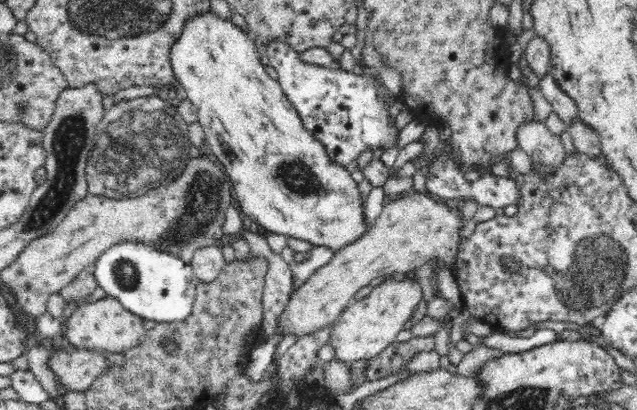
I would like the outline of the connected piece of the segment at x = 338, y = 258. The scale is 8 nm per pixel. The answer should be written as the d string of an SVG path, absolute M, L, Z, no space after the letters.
M427 193L387 203L375 223L357 240L334 251L327 264L292 290L285 310L275 322L275 334L281 338L285 335L299 338L328 327L353 302L357 292L375 278L405 277L410 271L438 259L451 269L459 247L459 228L463 224L457 210L447 208Z

